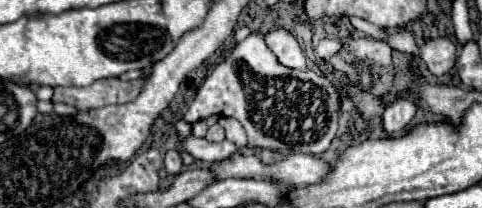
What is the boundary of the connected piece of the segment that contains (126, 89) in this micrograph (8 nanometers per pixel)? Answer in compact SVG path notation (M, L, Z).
M102 79L94 81L88 87L56 87L52 101L68 103L78 111L98 109L112 103L134 101L144 85L144 79L120 81L120 79Z

